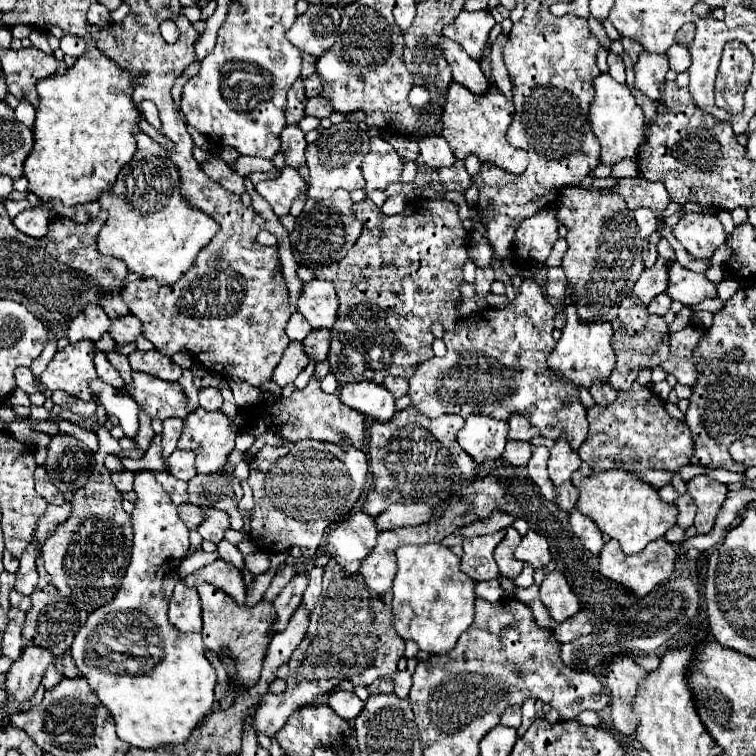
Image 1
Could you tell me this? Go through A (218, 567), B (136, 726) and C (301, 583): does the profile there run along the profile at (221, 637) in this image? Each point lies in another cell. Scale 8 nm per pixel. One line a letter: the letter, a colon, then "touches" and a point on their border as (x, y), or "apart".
A: touches (221, 590)
B: touches (203, 640)
C: touches (276, 616)

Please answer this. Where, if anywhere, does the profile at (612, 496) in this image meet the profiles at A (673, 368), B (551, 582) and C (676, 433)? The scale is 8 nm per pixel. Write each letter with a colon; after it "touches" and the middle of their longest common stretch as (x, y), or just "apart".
A: apart
B: apart
C: touches (632, 472)

